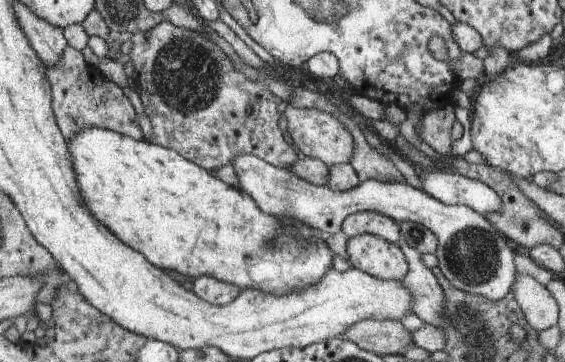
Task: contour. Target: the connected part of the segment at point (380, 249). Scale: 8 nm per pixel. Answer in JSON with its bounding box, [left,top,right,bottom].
[346,233,408,281]

